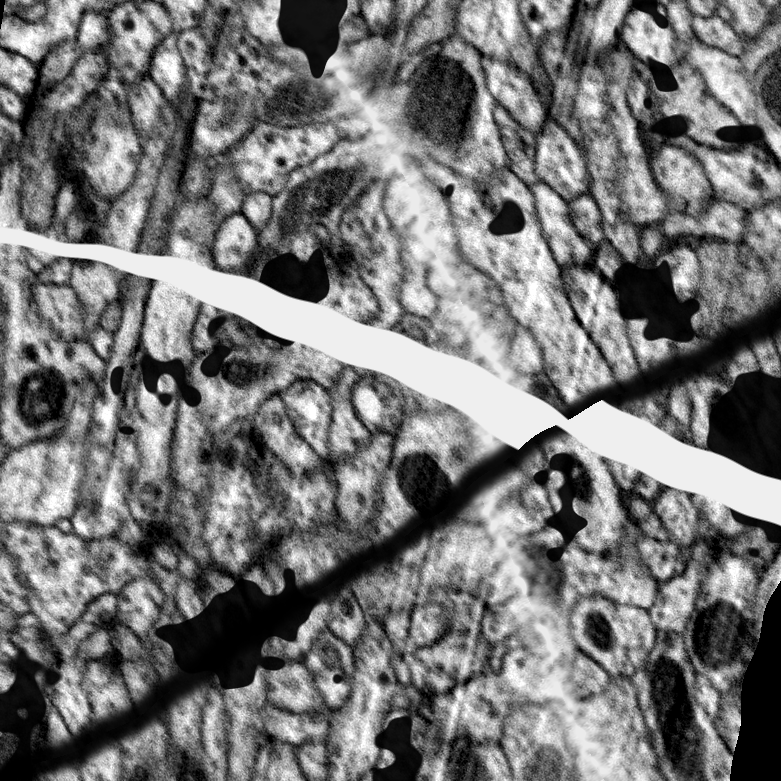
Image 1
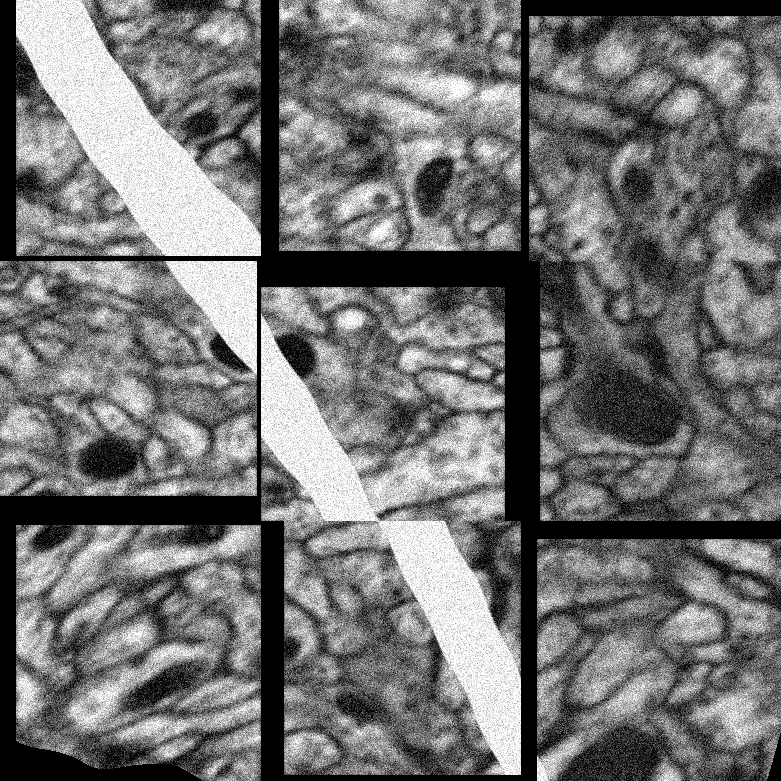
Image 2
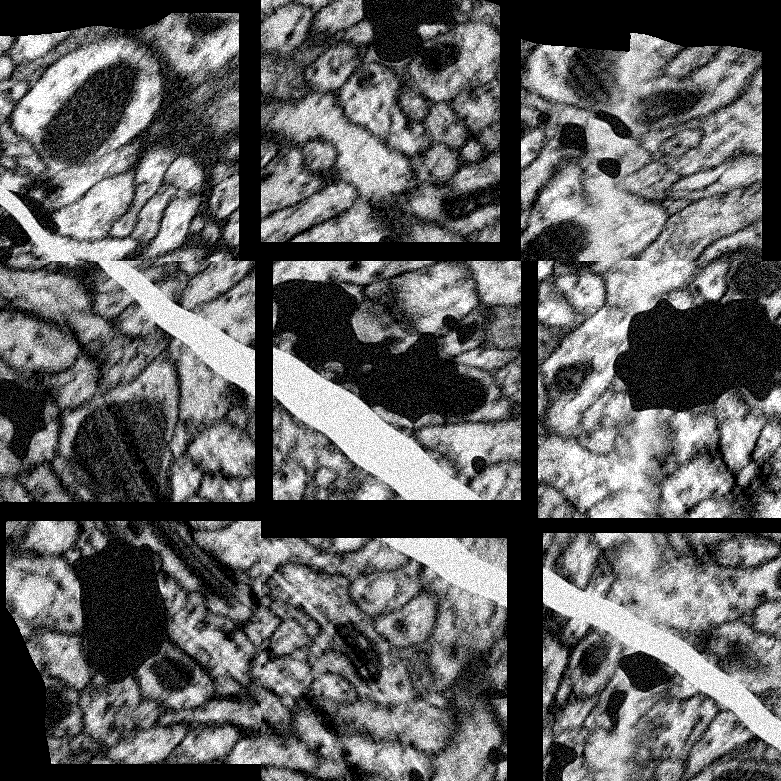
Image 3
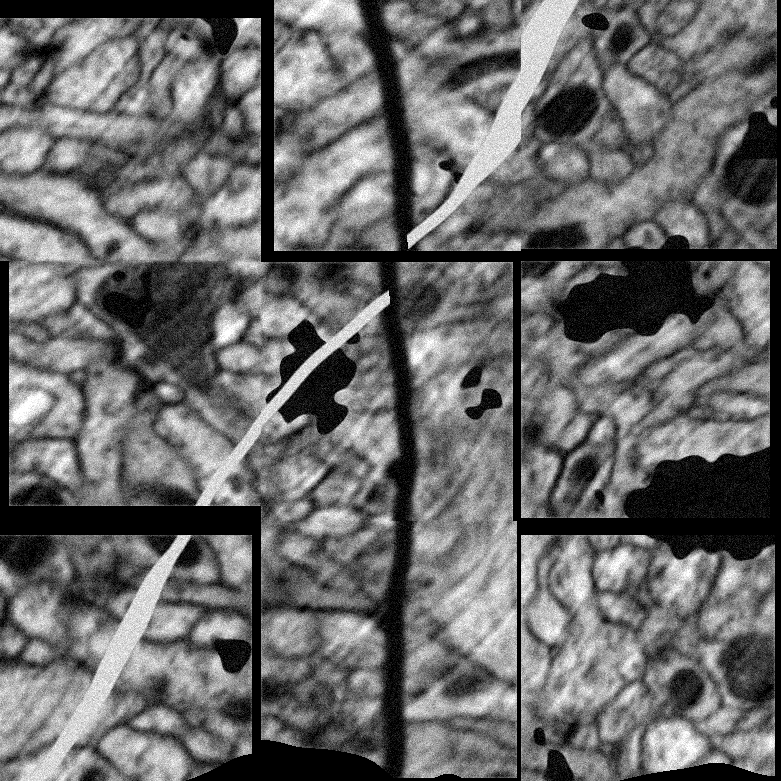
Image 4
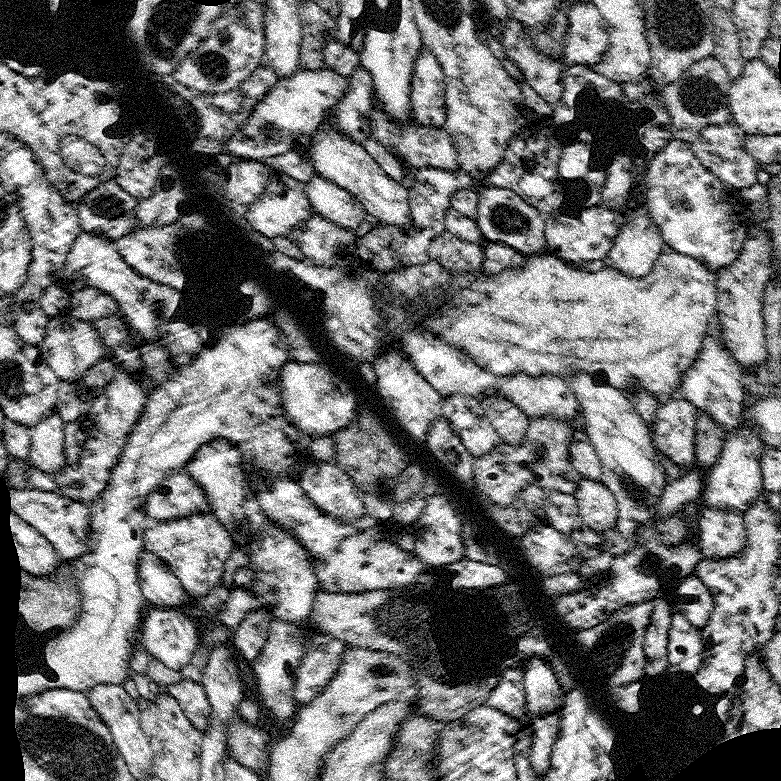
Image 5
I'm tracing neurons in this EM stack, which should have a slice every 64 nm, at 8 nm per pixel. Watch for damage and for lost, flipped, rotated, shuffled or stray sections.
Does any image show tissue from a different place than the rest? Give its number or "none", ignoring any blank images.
none

